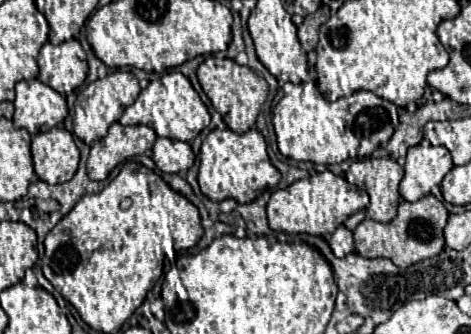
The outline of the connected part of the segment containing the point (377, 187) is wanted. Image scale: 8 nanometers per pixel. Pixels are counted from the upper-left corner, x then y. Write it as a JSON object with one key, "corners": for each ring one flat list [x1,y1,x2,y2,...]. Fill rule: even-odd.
{"corners":[[362,158,351,163,345,178,354,186,363,188,370,196,368,216,378,222,390,222,400,204,398,184,404,168,390,158]]}

